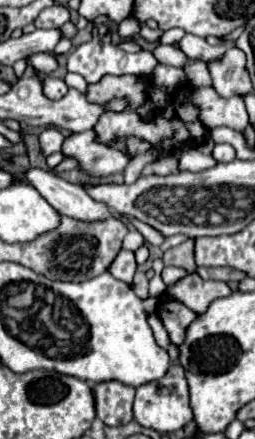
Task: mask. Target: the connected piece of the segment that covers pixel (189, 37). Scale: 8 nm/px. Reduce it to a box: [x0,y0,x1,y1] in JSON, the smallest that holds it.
[179,34,227,62]

